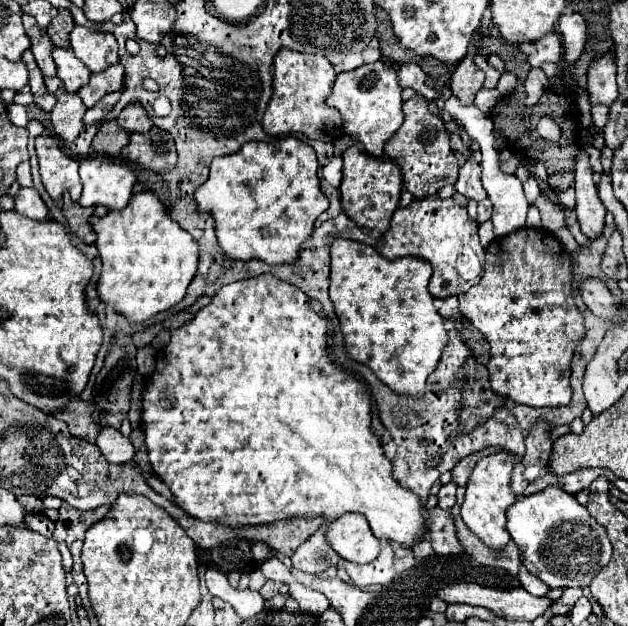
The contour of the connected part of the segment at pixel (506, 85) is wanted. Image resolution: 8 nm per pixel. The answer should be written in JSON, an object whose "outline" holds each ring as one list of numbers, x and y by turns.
{"outline":[[506,71,502,74,498,84,497,89,503,95,506,96,508,93,514,91,517,85,517,77,513,72]]}

